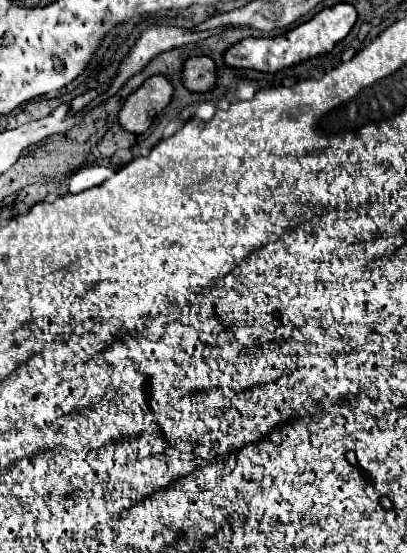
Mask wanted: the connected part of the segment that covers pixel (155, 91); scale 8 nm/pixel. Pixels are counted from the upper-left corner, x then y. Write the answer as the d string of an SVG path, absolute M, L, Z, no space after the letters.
M162 75L148 77L140 89L136 89L118 113L118 123L122 129L130 133L144 133L152 119L170 103L172 99L172 85Z

